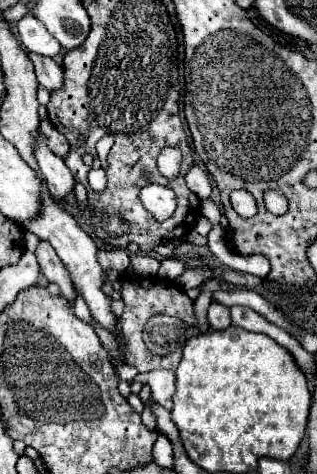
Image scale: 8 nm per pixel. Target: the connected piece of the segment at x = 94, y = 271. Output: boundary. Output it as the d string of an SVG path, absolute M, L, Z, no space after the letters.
M43 180L43 198L45 198L45 200L43 200L43 202L45 202L45 206L43 206L43 216L39 216L39 220L33 220L31 224L21 224L21 228L33 232L33 234L39 236L41 240L51 242L51 246L55 248L57 256L63 260L63 264L65 264L67 270L71 272L73 286L83 294L83 298L85 298L87 306L89 306L95 322L99 322L101 326L105 326L109 332L115 334L115 338L117 338L117 342L119 342L119 350L117 350L115 362L121 362L121 364L123 364L125 360L123 360L123 356L121 356L121 338L119 338L117 318L115 318L115 314L111 314L111 310L109 310L109 308L111 308L111 298L101 292L101 286L103 286L103 280L101 280L101 278L103 278L103 268L101 268L99 262L97 262L97 246L95 246L95 242L79 228L79 224L75 222L75 218L73 218L71 214L61 212L61 210L57 208L57 204L55 204L55 202L51 200L51 196L49 196L49 190L47 190L45 180Z

